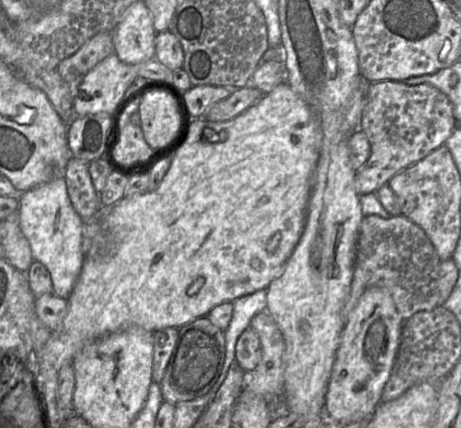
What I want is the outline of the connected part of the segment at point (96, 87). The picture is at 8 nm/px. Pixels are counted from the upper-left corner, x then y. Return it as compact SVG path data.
M112 53L82 78L73 99L75 116L98 113L110 114L127 96L125 95L126 90L137 77L143 77L148 80L173 81L173 71L161 64L156 58L130 65L122 62L116 54Z

